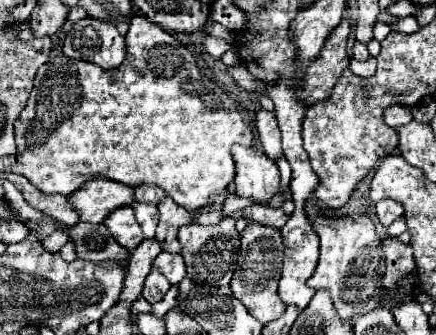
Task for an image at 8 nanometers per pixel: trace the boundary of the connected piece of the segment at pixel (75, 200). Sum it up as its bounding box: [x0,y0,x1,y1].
[68,178,134,224]

